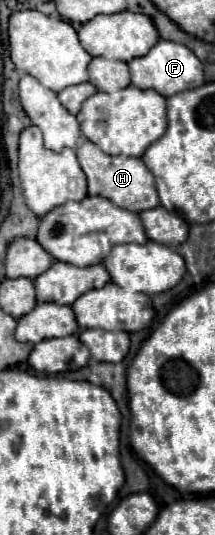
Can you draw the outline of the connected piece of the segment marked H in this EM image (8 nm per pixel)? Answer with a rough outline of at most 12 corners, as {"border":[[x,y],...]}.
{"border":[[76,149],[88,195],[132,213],[158,207],[140,157]]}

